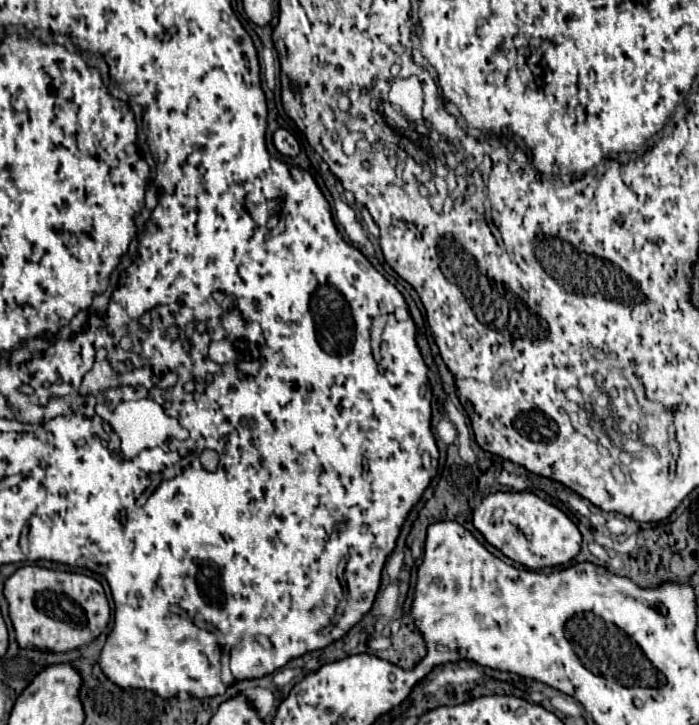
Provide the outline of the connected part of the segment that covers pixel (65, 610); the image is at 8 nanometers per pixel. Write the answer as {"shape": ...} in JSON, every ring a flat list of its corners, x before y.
{"shape":[[40,566,18,568,4,584,10,620,20,648,70,652,90,646,108,626,110,606,104,588,90,576,46,570]]}

